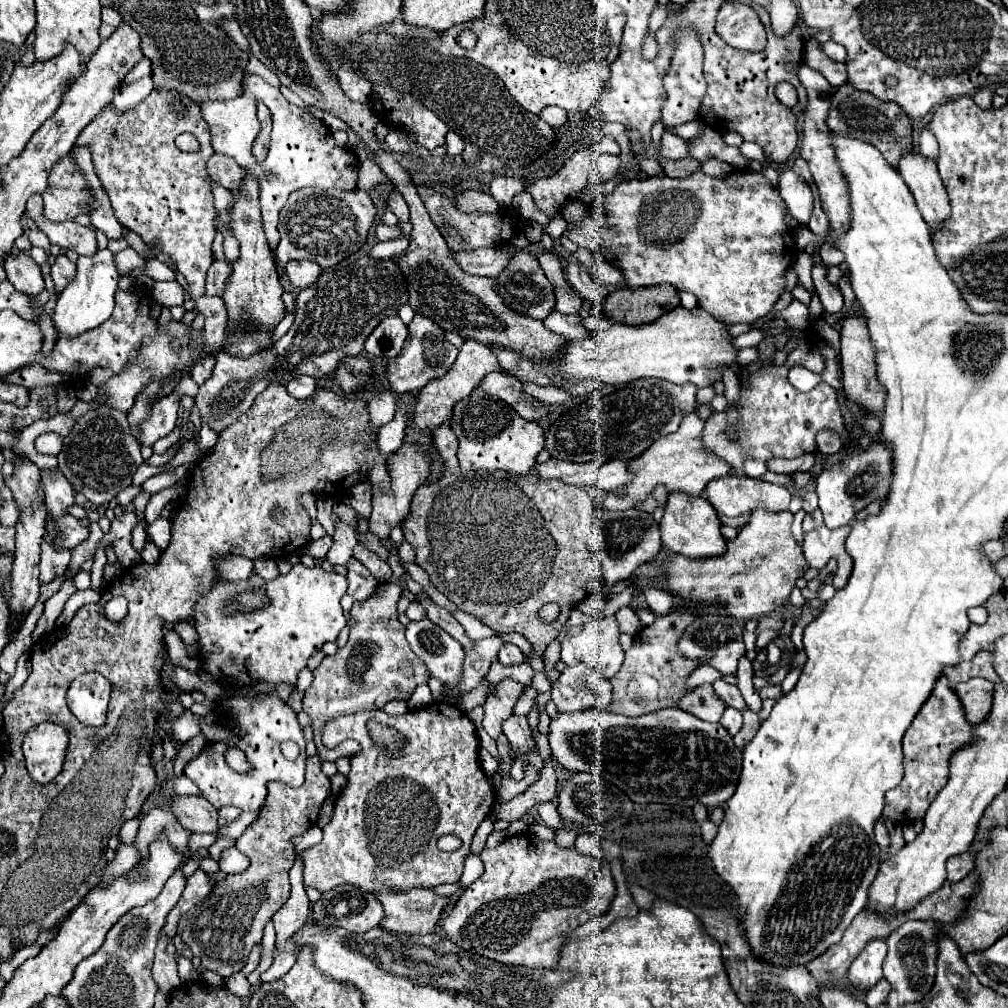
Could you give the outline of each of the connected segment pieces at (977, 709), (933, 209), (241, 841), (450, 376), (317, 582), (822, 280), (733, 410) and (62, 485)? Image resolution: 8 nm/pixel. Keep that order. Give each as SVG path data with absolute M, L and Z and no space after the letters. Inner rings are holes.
M971 678L967 682L959 682L955 686L955 694L961 700L969 724L979 722L979 718L985 718L985 714L989 714L989 706L993 702L993 684L989 680Z
M917 148L905 152L899 160L899 174L915 196L917 208L931 230L949 216L949 198L937 172L937 162L925 158Z
M311 756L307 758L303 786L291 788L273 781L267 789L259 818L235 842L235 848L249 858L249 868L239 874L227 874L227 878L217 882L211 894L185 912L177 924L177 936L189 944L193 956L201 958L203 968L213 970L223 978L229 978L245 966L251 948L263 938L265 924L289 898L287 872L295 862L295 844L291 838L305 834L307 828L317 824L321 806L331 792L331 782L321 772L321 760Z
M465 340L461 350L459 350L459 356L455 360L455 364L447 370L447 374L443 374L441 378L435 378L433 382L429 382L425 388L419 390L419 404L417 404L417 416L413 418L415 420L415 426L417 428L437 428L439 424L447 422L449 420L449 414L451 414L451 408L457 400L465 398L471 394L471 390L483 380L485 374L489 372L499 372L499 362L495 358L495 354L485 346L485 344L479 344L475 340Z
M303 564L293 566L289 574L281 574L275 580L265 582L265 586L263 578L257 574L239 582L222 580L217 588L201 598L199 610L195 610L193 616L195 630L199 630L203 644L197 654L201 668L219 680L237 678L243 686L257 682L295 684L297 674L307 666L309 656L319 652L325 642L337 642L339 632L345 628L347 622L339 604L345 590L347 578L337 572L327 574L321 566L307 568ZM263 588L269 604L261 610L221 614L221 598L235 598L239 592Z
M825 264L813 266L811 276L813 276L813 282L815 282L815 292L819 294L825 312L827 314L839 312L843 308L843 296L839 292L839 288L827 280L827 268L825 268Z
M813 328L805 332L805 338L797 340L797 346L789 352L785 366L761 366L757 372L749 374L747 380L739 384L739 400L735 404L727 404L725 412L713 412L703 428L703 446L705 452L711 452L719 456L723 462L731 466L733 474L745 474L745 462L747 460L759 460L767 462L771 458L787 458L793 460L797 456L817 452L815 436L821 430L833 430L839 434L839 438L847 444L849 434L845 430L843 418L837 416L837 404L835 404L835 390L821 382L817 388L809 392L795 390L789 380L787 372L793 364L803 364L815 374L821 374L825 370L825 358L821 354L819 336ZM727 428L735 428L735 438L727 436Z
M43 470L43 482L45 482L45 494L47 494L47 510L55 516L61 518L67 514L67 508L73 506L73 488L69 480L65 480L63 474L55 474L49 470Z

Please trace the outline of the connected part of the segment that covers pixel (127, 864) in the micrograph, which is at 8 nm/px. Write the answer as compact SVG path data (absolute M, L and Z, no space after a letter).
M121 842L117 852L115 852L115 860L113 860L113 864L109 864L105 868L105 874L103 874L101 882L109 882L109 878L117 878L117 874L121 874L121 872L125 874L131 866L135 866L139 862L139 858L141 858L141 854L137 852L135 844Z

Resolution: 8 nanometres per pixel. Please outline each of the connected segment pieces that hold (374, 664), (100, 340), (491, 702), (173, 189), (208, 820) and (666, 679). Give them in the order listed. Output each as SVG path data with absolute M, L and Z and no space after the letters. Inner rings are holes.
M383 582L381 584L381 594L377 594L377 598L369 598L369 602L355 602L351 608L351 616L357 618L357 624L351 628L349 634L349 642L337 650L337 654L333 656L325 656L323 662L313 670L313 684L305 690L305 698L303 698L303 712L309 714L311 718L311 726L313 726L313 742L317 746L317 756L321 760L329 760L335 762L341 756L353 756L357 754L359 748L325 748L321 746L321 726L325 726L325 722L343 716L343 714L357 714L363 710L375 710L375 708L383 708L383 704L391 702L391 700L409 700L413 690L419 684L425 684L431 674L427 670L427 666L417 658L417 654L411 652L409 642L405 640L405 626L397 620L397 600L401 596L401 586L399 584L391 584L391 582Z
M137 284L133 290L117 290L115 310L113 310L111 318L107 318L101 326L97 326L89 332L83 332L75 338L59 336L53 346L53 352L49 356L45 356L43 352L39 354L39 364L47 370L69 376L71 382L87 378L89 372L97 366L111 368L115 374L123 372L137 358L141 340L145 336L153 336L157 332L157 322L151 318L151 306L153 306L151 290L143 284Z
M506 678L497 684L495 692L483 704L483 708L485 708L483 728L485 728L485 732L493 740L499 738L499 734L501 734L501 722L505 718L509 718L509 714L513 712L513 706L515 706L517 698L521 696L523 689L524 686L520 683Z
M153 90L137 108L125 112L125 114L113 114L111 106L107 106L77 138L75 144L85 144L91 148L93 154L93 166L95 172L103 184L103 190L107 192L111 200L111 208L115 218L129 230L137 232L145 244L153 244L155 240L161 242L163 252L169 254L175 262L179 272L187 278L189 294L193 298L203 296L205 276L209 266L213 264L211 256L211 244L215 238L213 218L215 218L215 206L213 206L213 194L207 184L209 176L205 170L205 158L213 154L211 142L209 142L209 128L205 122L201 122L201 116L197 114L197 106L189 106L189 114L185 118L177 118L177 114L169 114L169 98L179 96L171 90ZM183 132L191 132L199 140L197 152L183 152L175 146L175 138Z
M173 796L171 812L177 816L181 826L199 834L217 832L217 808L203 796Z
M675 610L665 616L657 616L651 626L637 632L633 646L625 652L621 670L611 680L611 712L623 716L643 716L661 708L677 706L675 700L687 692L683 680L699 666L699 662L689 662L689 658L681 658L681 654L677 654L677 638L681 636L681 630L685 630L685 626L693 622L693 618L695 614L691 614L689 610Z

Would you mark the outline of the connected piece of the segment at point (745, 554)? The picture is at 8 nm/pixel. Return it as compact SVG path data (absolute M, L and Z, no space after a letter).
M755 510L745 526L739 528L737 538L727 542L727 552L717 558L689 560L675 556L663 564L663 576L651 578L659 588L665 588L681 600L681 608L691 604L719 604L729 616L737 620L761 618L777 610L789 598L795 580L809 568L801 546L791 536L793 514L789 510L773 514Z

